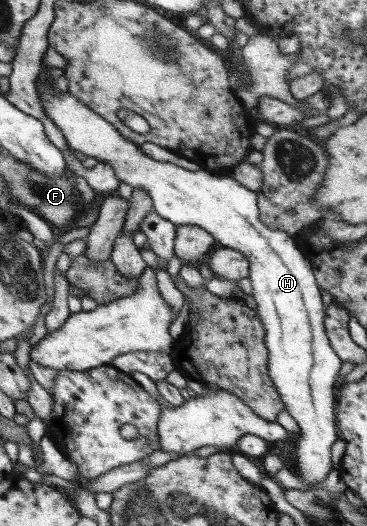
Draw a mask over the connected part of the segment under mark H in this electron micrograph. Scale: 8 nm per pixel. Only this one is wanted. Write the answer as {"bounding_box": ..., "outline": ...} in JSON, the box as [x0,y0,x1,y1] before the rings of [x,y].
{"bounding_box":[37,68,343,489],"outline":[[[43,68],[38,80],[37,80],[37,92],[39,93],[39,99],[41,100],[42,107],[44,108],[47,118],[50,119],[59,129],[60,132],[63,132],[64,138],[66,139],[67,144],[72,152],[81,152],[86,156],[91,156],[98,160],[98,162],[107,162],[114,169],[114,174],[116,178],[129,184],[133,189],[141,188],[142,190],[147,190],[150,195],[150,198],[153,202],[153,210],[156,211],[156,214],[159,214],[162,218],[169,220],[172,224],[175,225],[194,225],[200,226],[202,229],[206,229],[217,242],[220,242],[222,247],[230,248],[232,250],[238,250],[238,252],[244,256],[244,258],[249,260],[249,275],[247,276],[251,280],[252,284],[252,294],[254,300],[257,304],[257,315],[260,317],[260,320],[263,322],[265,334],[265,343],[268,349],[268,376],[271,378],[271,381],[274,383],[278,394],[280,395],[280,400],[284,403],[285,409],[288,411],[288,414],[296,420],[298,426],[300,427],[300,438],[296,442],[296,470],[300,474],[300,478],[304,484],[307,484],[312,489],[317,488],[317,486],[328,477],[328,473],[332,471],[332,456],[330,456],[332,451],[332,445],[339,438],[336,435],[336,410],[334,409],[334,393],[337,391],[337,387],[340,378],[339,372],[343,365],[343,360],[337,355],[337,352],[332,348],[330,344],[327,332],[325,331],[325,309],[324,309],[324,300],[322,300],[322,294],[320,293],[320,287],[315,279],[315,274],[312,272],[311,264],[309,260],[302,255],[299,246],[296,244],[295,239],[290,236],[287,232],[271,229],[267,227],[259,217],[259,208],[257,205],[258,193],[257,191],[248,190],[245,186],[242,186],[239,182],[236,182],[232,177],[226,176],[224,173],[216,173],[212,171],[206,171],[205,169],[200,169],[199,171],[191,171],[190,169],[182,168],[181,166],[169,163],[154,160],[149,156],[146,156],[141,150],[139,145],[134,144],[132,141],[129,141],[127,138],[124,138],[120,131],[112,125],[110,122],[104,121],[104,118],[94,114],[90,111],[84,104],[80,104],[81,100],[78,100],[76,97],[73,97],[68,91],[60,94],[59,96],[54,94],[53,84],[50,81],[44,79],[44,71],[46,68]]]}

